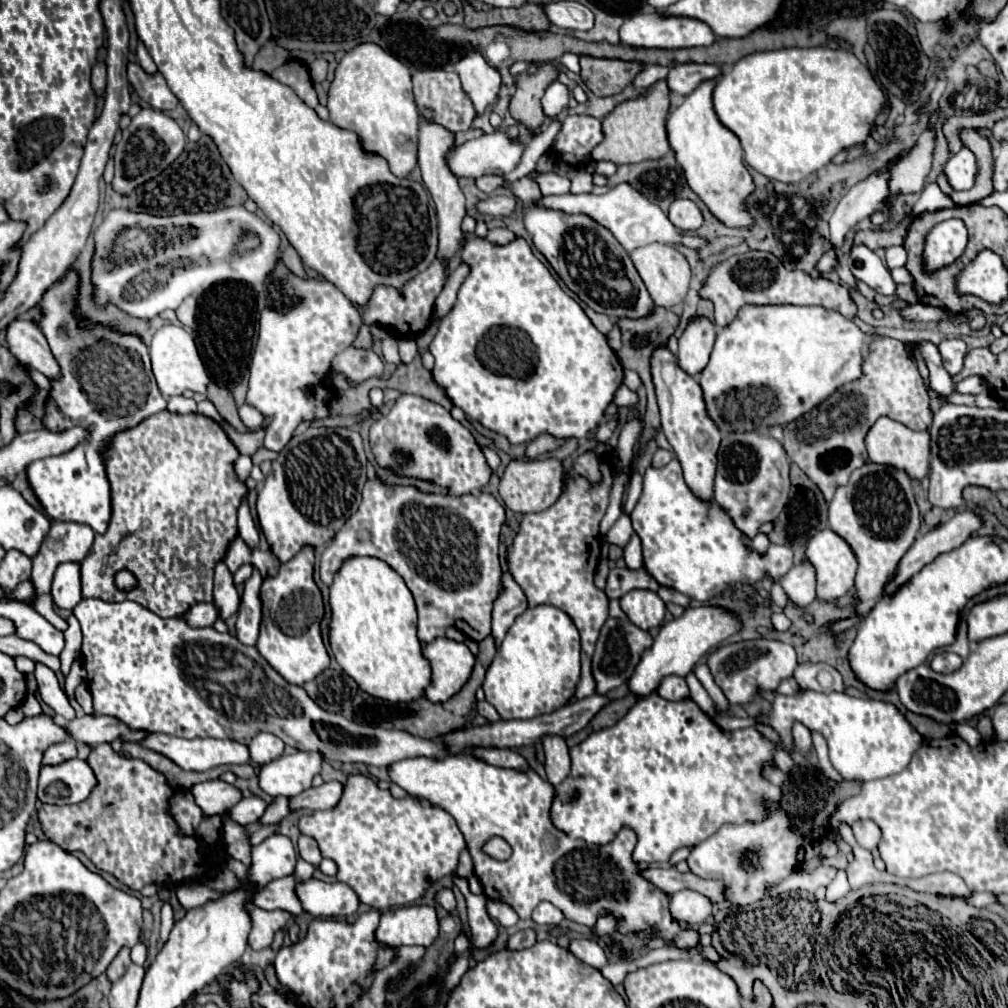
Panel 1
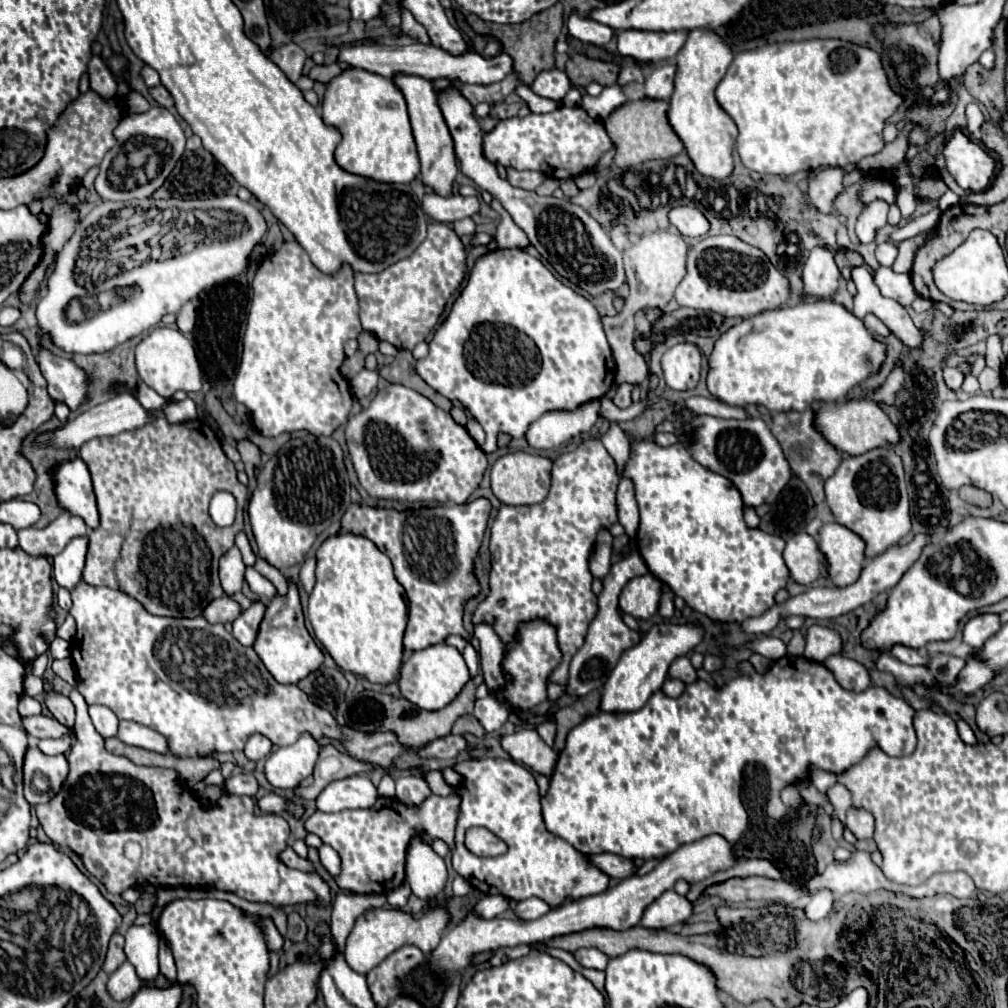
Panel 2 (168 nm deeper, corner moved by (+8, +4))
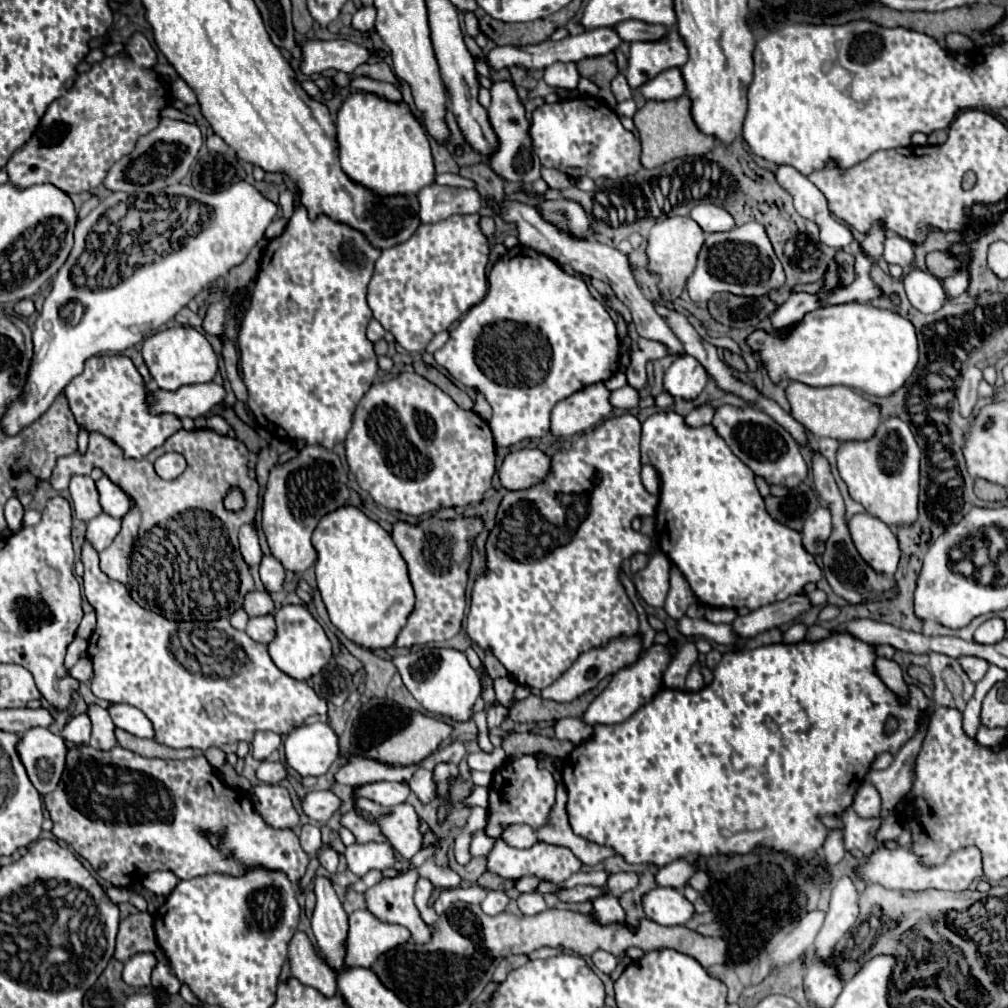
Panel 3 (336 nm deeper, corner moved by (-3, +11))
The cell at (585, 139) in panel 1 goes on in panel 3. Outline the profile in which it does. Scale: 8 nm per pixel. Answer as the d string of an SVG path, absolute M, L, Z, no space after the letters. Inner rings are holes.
M567 98L555 104L543 104L531 112L529 136L535 154L545 168L555 168L571 178L605 176L611 180L635 174L641 168L639 142L627 132L619 116L597 98Z

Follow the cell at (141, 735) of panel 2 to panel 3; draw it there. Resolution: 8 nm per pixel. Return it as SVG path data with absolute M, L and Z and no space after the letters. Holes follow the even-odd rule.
M111 704L107 710L117 728L139 738L155 738L155 728L139 708L129 704Z

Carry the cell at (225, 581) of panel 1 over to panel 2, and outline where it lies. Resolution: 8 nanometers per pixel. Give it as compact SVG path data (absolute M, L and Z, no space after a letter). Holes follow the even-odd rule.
M234 545L220 559L220 581L224 585L226 595L234 595L236 591L242 589L242 585L244 585L244 571L246 571L246 565L242 561L240 549Z

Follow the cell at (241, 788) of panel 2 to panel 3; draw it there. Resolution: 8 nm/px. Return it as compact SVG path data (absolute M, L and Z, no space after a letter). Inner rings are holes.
M263 760L257 770L257 778L265 784L279 784L285 778L285 764Z

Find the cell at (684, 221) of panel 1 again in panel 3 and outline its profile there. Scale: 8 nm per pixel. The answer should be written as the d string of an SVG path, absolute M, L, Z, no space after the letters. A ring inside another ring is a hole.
M697 204L691 210L691 218L701 226L703 232L723 232L735 226L729 212L713 204Z

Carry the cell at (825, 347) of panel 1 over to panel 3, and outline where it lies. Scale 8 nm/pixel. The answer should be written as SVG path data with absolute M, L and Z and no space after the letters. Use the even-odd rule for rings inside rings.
M847 302L839 306L821 306L807 314L787 338L779 338L775 330L755 330L747 336L745 344L751 346L757 364L763 366L769 374L769 378L779 384L781 380L793 380L793 382L803 382L807 386L833 386L833 384L843 384L873 396L889 396L895 390L899 390L905 380L911 376L911 372L917 366L917 336L915 328L909 320L901 318L893 310L881 310L871 304L861 304L861 302Z

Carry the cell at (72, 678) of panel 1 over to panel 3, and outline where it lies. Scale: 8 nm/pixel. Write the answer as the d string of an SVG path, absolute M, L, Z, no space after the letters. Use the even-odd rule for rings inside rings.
M73 746L69 752L67 752L67 766L65 766L65 772L63 772L63 778L57 786L57 790L53 790L51 794L45 796L45 806L51 814L51 820L53 820L53 834L63 840L65 844L69 844L79 856L83 856L95 870L101 878L113 882L115 886L121 886L121 888L129 888L137 882L141 882L147 874L151 872L157 872L157 870L169 870L173 872L177 878L181 880L191 880L191 878L197 878L197 876L207 876L207 874L227 874L227 876L243 876L247 870L257 870L257 868L265 868L265 870L279 870L283 874L287 874L289 882L291 884L297 884L301 880L301 876L305 874L307 870L307 854L305 850L301 848L299 844L299 836L293 832L293 830L275 830L273 826L267 826L267 822L263 822L263 816L255 810L251 798L247 792L235 792L233 788L225 786L219 778L211 776L211 766L209 762L205 760L205 756L195 756L195 758L189 758L189 760L159 760L159 758L143 758L127 748L121 748L121 746L113 746L111 750L95 750L91 746ZM209 836L217 836L219 838L219 846L213 848L213 844L209 842Z

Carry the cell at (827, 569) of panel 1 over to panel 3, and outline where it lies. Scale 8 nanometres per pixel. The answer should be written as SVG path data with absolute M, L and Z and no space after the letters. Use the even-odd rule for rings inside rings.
M855 514L847 520L851 540L859 550L859 556L877 572L891 576L897 570L899 546L897 538L887 524L871 514Z

